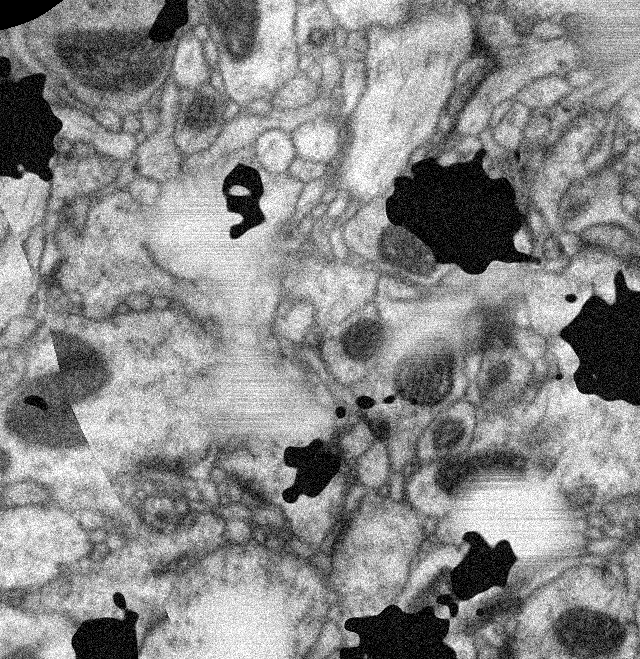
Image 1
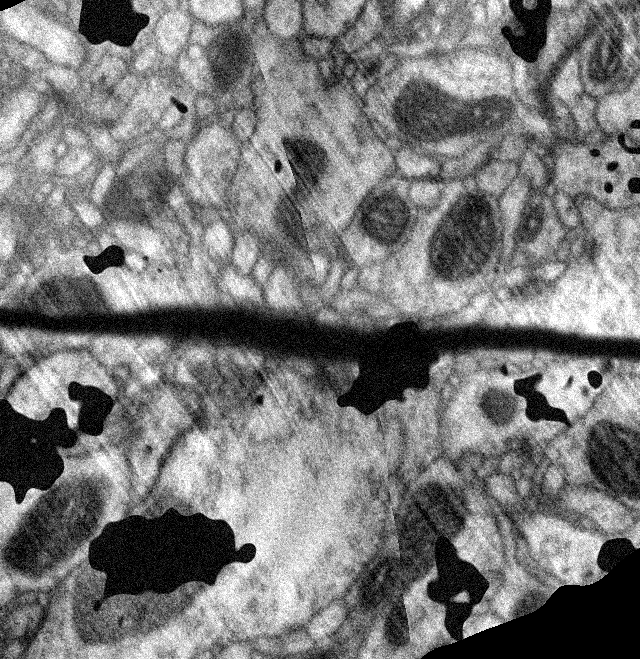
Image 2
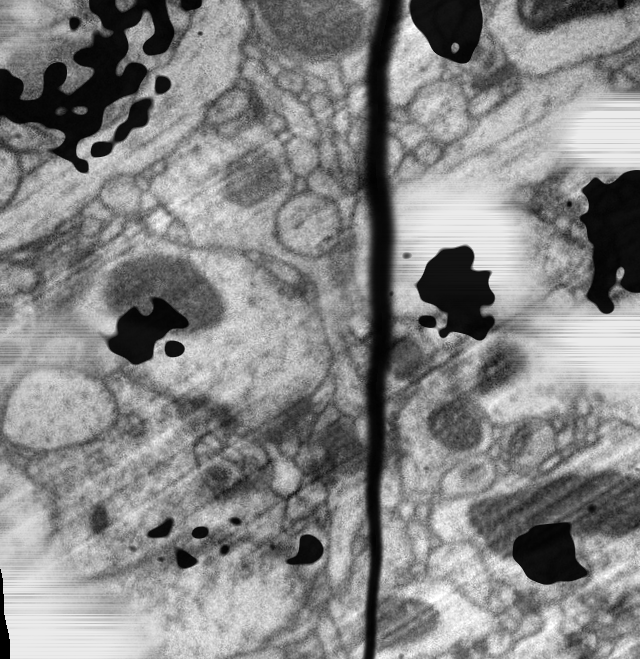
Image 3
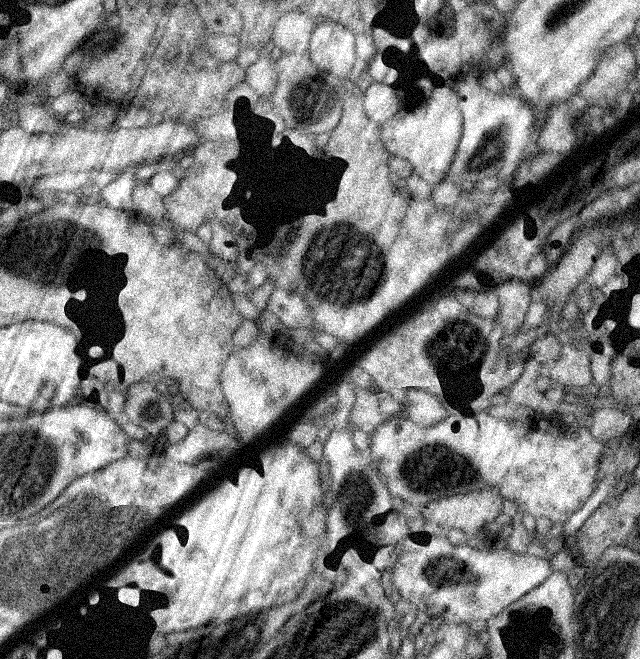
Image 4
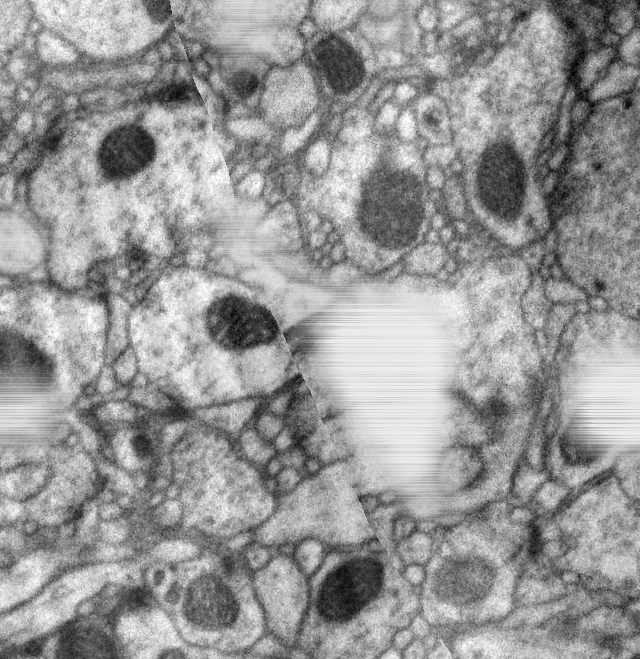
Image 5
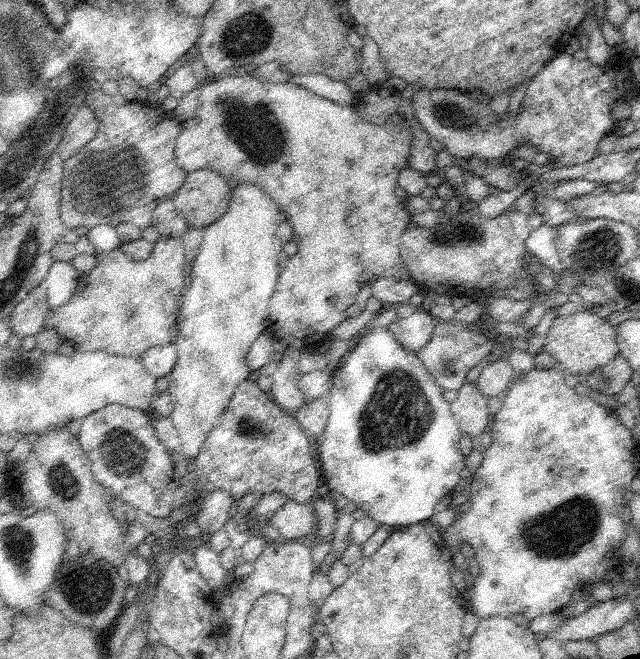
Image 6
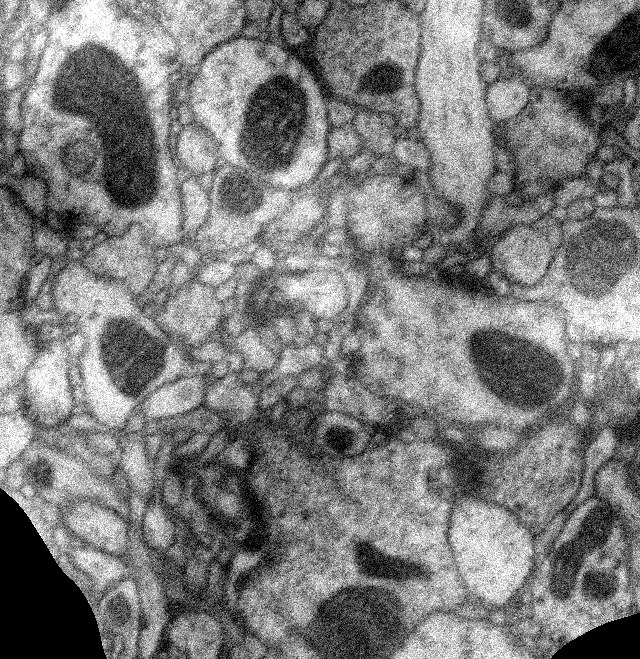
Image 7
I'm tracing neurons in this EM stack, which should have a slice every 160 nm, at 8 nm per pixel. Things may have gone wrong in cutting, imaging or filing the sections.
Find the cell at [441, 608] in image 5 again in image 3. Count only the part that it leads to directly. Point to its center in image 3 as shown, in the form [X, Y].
[224, 191]

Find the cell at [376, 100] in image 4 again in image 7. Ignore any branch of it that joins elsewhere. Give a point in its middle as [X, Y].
[505, 99]

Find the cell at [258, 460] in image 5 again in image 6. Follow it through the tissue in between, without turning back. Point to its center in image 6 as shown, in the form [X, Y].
[286, 391]

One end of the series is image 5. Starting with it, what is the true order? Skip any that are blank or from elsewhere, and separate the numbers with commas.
5, 6, 7, 3, 1, 2, 4

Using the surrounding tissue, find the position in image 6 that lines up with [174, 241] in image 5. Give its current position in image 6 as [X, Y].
[491, 472]

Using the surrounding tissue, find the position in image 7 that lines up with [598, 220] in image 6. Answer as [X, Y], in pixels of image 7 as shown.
[145, 393]

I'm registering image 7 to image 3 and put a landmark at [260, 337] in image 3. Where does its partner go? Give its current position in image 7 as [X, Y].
[449, 333]

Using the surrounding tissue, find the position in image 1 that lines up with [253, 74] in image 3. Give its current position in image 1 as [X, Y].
[83, 130]

